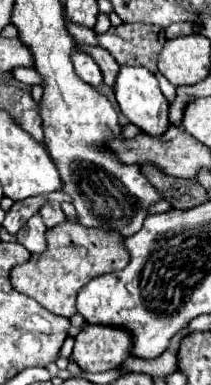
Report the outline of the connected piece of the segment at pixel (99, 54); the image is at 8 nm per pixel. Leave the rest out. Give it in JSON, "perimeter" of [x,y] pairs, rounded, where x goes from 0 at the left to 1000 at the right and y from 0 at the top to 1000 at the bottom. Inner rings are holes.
{"perimeter":[[[370,112],[360,127],[389,132],[389,138],[417,138],[464,164],[464,174],[483,179],[493,216],[521,221],[521,226],[540,226],[540,200],[559,195],[559,179],[569,179],[569,169],[550,164],[550,153],[502,127],[483,127],[483,122],[436,122],[436,117],[379,117]]]}

